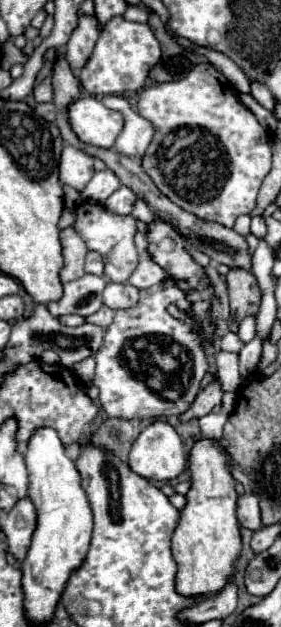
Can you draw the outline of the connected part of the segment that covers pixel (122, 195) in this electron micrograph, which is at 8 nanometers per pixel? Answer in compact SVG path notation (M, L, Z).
M119 187L103 205L107 211L113 211L113 215L129 215L133 211L137 197L133 195L133 191L129 191L127 187Z

